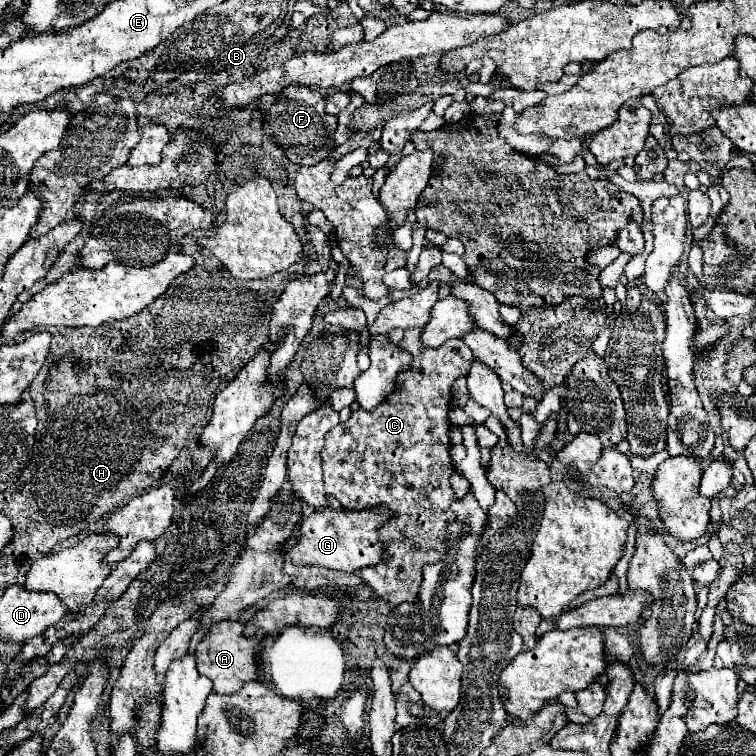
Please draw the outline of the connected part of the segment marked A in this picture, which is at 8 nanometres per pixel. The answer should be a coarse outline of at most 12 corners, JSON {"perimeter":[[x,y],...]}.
{"perimeter":[[242,621],[214,623],[196,669],[216,693],[256,679],[260,639]]}

